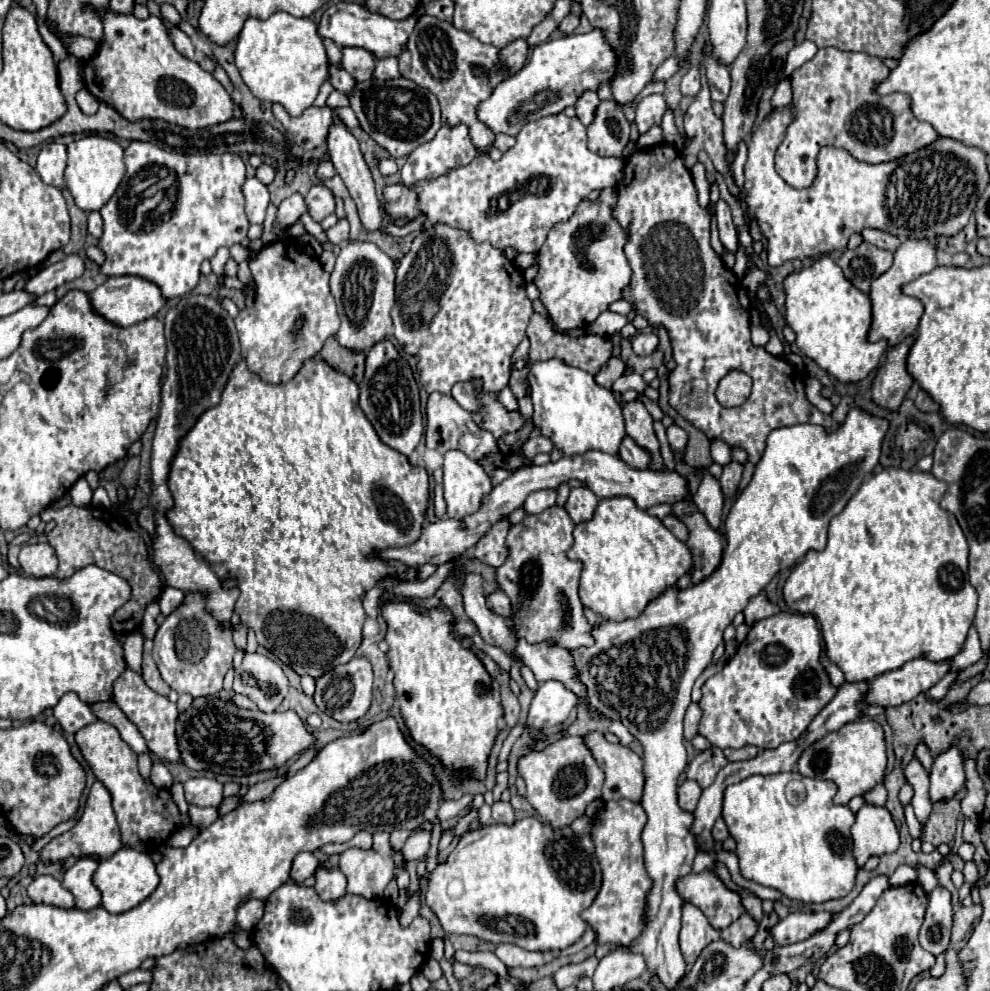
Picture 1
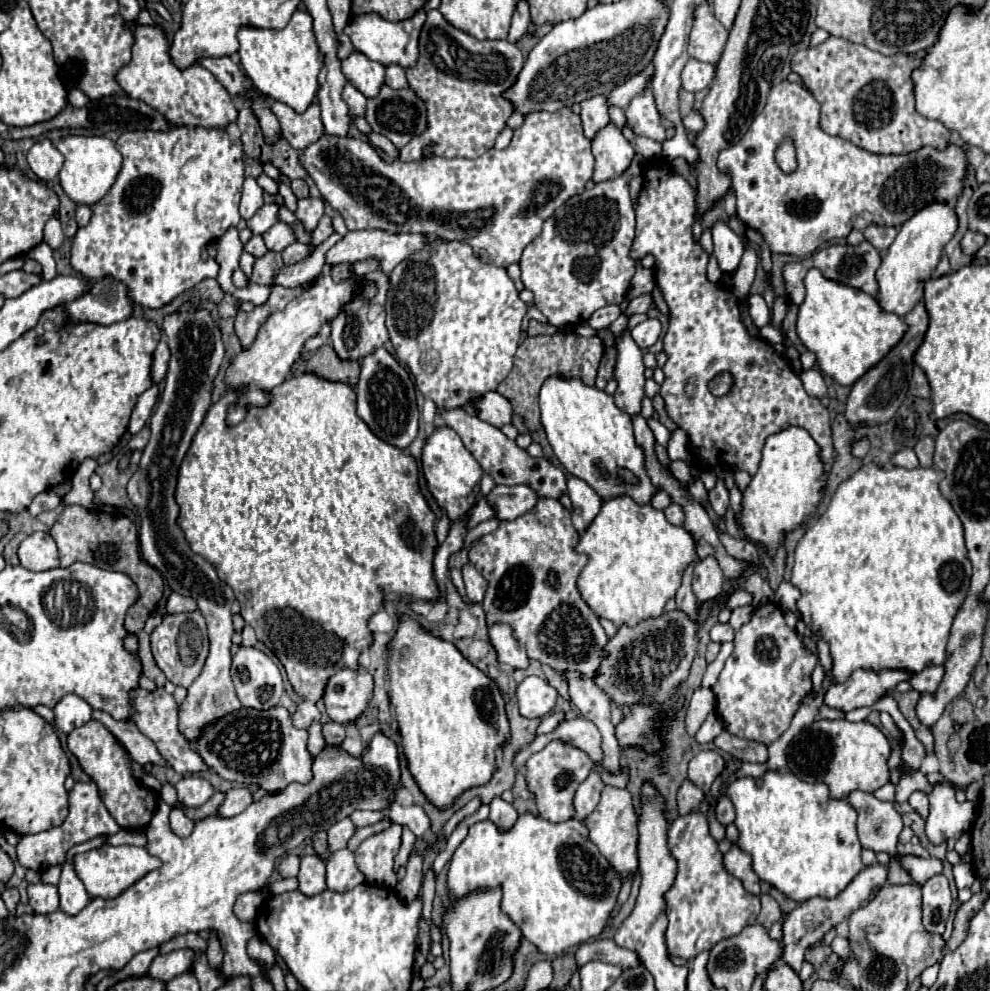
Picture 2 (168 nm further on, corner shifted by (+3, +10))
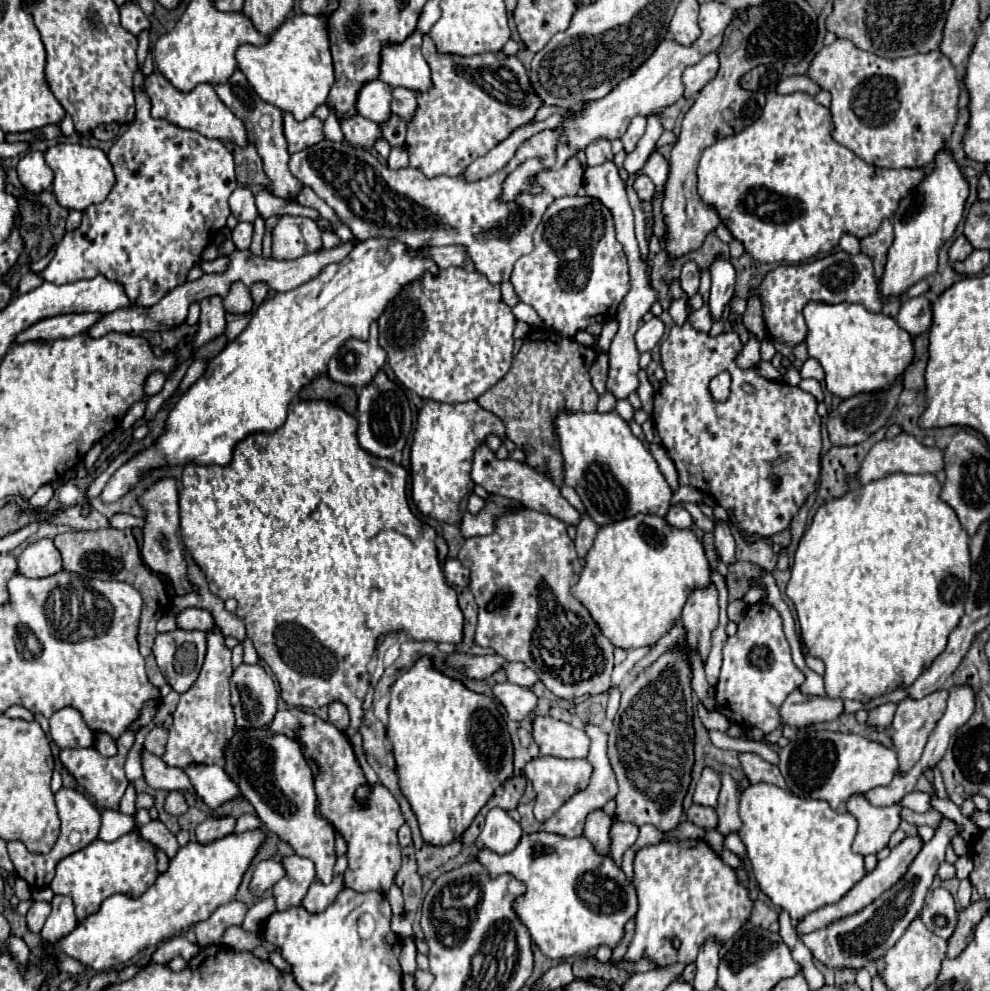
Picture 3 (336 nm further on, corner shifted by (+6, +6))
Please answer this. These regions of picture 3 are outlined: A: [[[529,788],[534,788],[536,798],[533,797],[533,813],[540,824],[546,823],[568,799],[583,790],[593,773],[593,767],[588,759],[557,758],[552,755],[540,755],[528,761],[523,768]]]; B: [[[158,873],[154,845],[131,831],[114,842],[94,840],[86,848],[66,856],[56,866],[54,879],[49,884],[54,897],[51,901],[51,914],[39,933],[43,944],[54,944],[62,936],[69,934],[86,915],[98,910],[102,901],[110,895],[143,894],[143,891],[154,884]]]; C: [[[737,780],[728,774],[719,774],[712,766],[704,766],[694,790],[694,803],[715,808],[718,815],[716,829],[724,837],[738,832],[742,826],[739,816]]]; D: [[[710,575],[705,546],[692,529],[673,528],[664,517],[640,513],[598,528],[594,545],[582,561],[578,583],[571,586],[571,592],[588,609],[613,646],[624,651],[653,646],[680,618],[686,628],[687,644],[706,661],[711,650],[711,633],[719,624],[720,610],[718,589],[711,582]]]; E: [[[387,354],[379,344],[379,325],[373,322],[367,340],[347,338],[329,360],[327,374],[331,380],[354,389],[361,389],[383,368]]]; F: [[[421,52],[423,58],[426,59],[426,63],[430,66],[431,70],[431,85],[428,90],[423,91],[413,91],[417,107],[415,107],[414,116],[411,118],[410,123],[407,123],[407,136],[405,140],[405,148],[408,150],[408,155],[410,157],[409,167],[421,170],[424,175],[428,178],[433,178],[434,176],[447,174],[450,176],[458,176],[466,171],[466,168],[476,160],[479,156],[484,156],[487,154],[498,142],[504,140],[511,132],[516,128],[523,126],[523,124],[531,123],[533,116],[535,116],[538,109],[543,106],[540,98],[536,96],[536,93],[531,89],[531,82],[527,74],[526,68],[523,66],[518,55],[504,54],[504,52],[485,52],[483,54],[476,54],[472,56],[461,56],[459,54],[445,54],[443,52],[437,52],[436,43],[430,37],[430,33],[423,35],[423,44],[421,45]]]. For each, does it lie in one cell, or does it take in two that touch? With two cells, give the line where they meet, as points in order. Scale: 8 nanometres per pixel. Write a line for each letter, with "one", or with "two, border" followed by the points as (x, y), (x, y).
A: one
B: two, border (54, 895), (56, 893), (65, 894), (72, 899), (75, 916), (78, 921)
C: two, border (721, 774), (719, 776), (720, 789), (715, 807)
D: two, border (710, 581), (705, 585), (695, 587), (688, 594), (682, 606), (680, 617)
E: one
F: one

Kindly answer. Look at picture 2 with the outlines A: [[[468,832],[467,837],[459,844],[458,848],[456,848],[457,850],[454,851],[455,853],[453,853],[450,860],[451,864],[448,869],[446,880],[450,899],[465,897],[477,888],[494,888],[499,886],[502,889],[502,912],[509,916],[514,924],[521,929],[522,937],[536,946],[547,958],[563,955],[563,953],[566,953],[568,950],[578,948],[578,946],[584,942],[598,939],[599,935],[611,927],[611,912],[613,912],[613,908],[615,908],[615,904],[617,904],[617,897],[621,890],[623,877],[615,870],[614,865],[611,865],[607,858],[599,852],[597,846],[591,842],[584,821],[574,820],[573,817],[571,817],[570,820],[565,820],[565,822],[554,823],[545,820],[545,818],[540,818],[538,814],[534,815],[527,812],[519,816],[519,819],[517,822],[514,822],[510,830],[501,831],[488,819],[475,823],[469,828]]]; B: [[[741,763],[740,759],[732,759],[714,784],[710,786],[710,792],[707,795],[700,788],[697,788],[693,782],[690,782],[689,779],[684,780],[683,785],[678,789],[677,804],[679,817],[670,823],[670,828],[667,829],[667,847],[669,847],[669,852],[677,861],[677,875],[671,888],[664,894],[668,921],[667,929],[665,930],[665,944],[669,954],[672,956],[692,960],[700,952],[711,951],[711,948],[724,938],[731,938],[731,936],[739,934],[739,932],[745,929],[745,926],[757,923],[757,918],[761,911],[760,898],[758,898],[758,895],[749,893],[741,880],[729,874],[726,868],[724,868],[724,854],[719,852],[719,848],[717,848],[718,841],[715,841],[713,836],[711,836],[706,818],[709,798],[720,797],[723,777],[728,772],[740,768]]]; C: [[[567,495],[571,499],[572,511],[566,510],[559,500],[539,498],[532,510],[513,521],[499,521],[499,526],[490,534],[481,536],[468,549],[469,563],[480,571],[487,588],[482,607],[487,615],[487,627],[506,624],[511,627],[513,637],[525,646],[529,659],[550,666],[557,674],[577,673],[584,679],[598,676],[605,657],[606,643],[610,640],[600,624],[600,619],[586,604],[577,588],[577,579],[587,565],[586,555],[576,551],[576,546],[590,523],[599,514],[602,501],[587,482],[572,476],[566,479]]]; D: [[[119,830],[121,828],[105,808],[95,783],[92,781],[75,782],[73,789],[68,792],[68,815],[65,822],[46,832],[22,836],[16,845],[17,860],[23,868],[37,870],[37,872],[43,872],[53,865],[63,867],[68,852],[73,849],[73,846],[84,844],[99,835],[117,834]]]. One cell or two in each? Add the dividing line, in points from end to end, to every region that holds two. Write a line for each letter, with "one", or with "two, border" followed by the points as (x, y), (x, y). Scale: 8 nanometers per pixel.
A: one
B: two, border (706, 795), (696, 810), (685, 815), (679, 815)
C: two, border (570, 511), (571, 523), (580, 534)
D: one

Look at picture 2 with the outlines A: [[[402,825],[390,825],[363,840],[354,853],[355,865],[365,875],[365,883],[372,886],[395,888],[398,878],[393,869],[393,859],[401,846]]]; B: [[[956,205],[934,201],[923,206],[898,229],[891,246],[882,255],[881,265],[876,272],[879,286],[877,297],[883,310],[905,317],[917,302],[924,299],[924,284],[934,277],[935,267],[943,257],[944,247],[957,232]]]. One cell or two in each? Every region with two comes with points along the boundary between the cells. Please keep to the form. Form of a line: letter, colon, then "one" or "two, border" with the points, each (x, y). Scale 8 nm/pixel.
A: one
B: one

